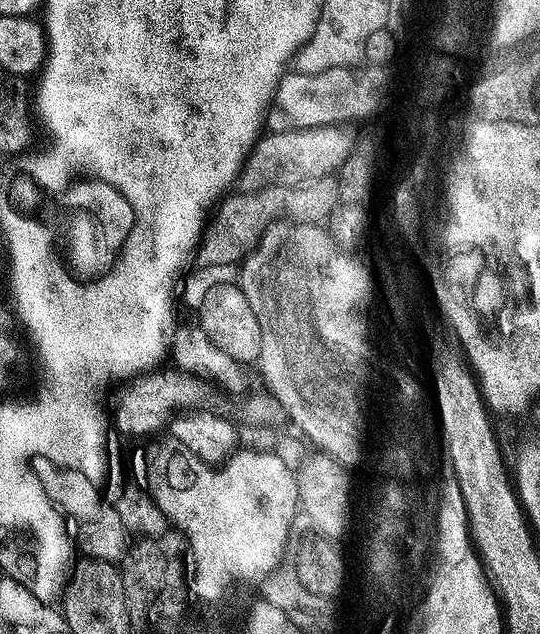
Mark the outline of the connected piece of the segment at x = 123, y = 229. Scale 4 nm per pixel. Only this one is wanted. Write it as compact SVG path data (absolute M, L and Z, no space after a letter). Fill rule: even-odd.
M111 192L105 205L95 205L95 208L97 219L93 219L93 209L81 209L81 215L65 215L65 221L55 221L55 227L49 227L48 241L53 237L53 241L57 241L61 247L61 263L65 263L65 259L73 259L73 263L77 263L77 271L81 271L81 279L85 279L85 283L73 283L73 290L76 287L89 287L95 291L99 289L101 282L118 272L117 262L125 255L125 246L130 245L125 243L125 235L129 235L133 226L125 223L125 219L133 219L133 211L129 211L125 199ZM101 211L109 211L109 215L101 215ZM101 219L105 219L105 227L101 227Z

